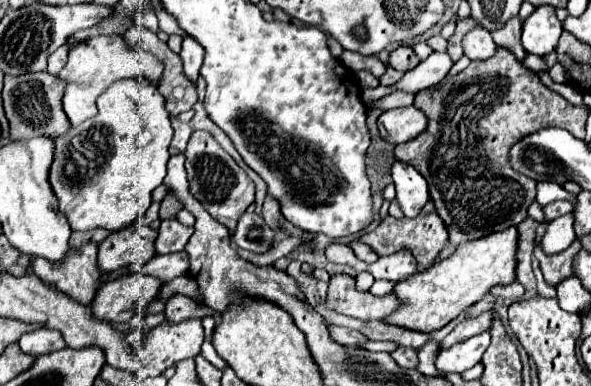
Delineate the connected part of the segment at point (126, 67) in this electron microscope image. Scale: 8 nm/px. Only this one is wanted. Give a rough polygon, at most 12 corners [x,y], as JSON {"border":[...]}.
{"border":[[123,36],[75,44],[59,76],[71,126],[115,80],[159,84],[163,64]]}

